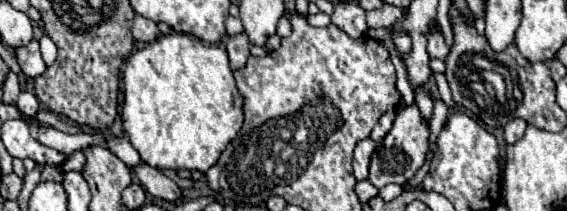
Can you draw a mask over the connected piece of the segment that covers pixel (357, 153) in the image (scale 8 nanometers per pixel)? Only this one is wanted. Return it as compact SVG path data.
M364 139L356 145L356 149L354 149L354 177L356 177L356 181L368 179L368 163L370 163L370 155L372 155L374 147L376 147L376 143L372 139Z

